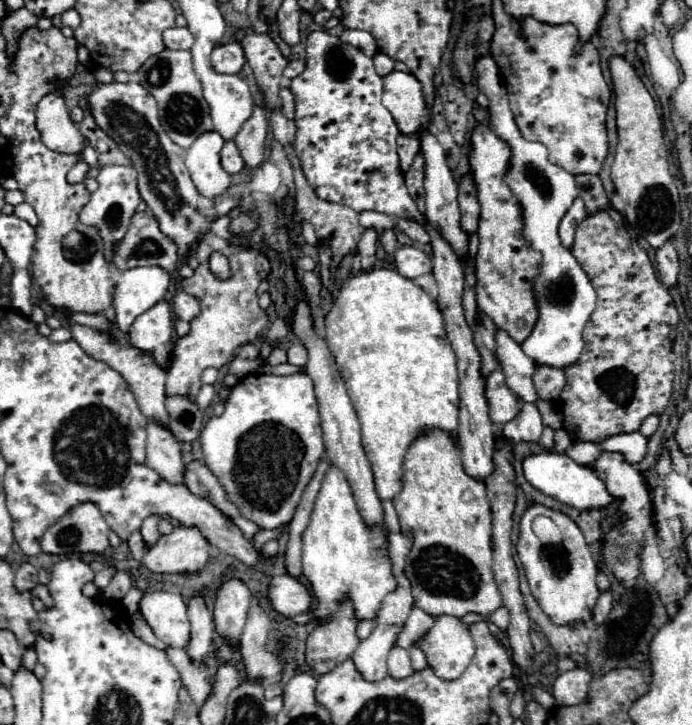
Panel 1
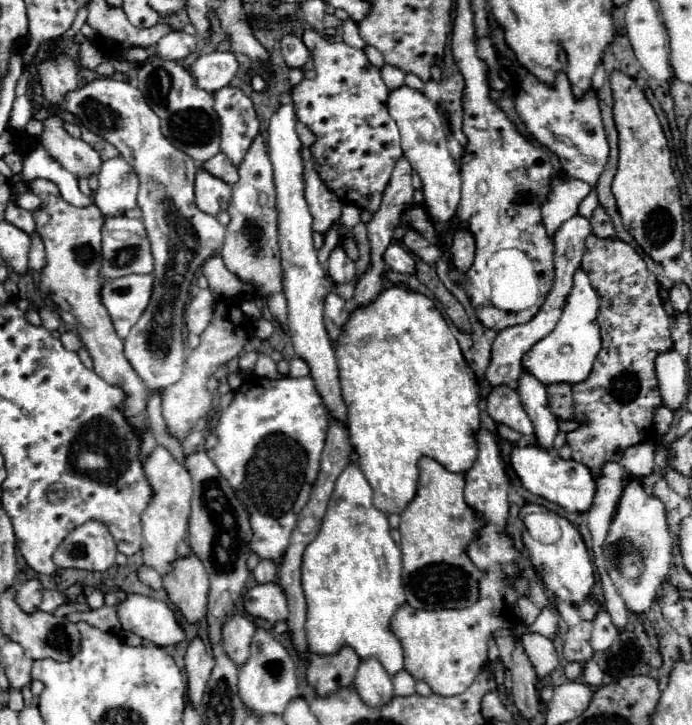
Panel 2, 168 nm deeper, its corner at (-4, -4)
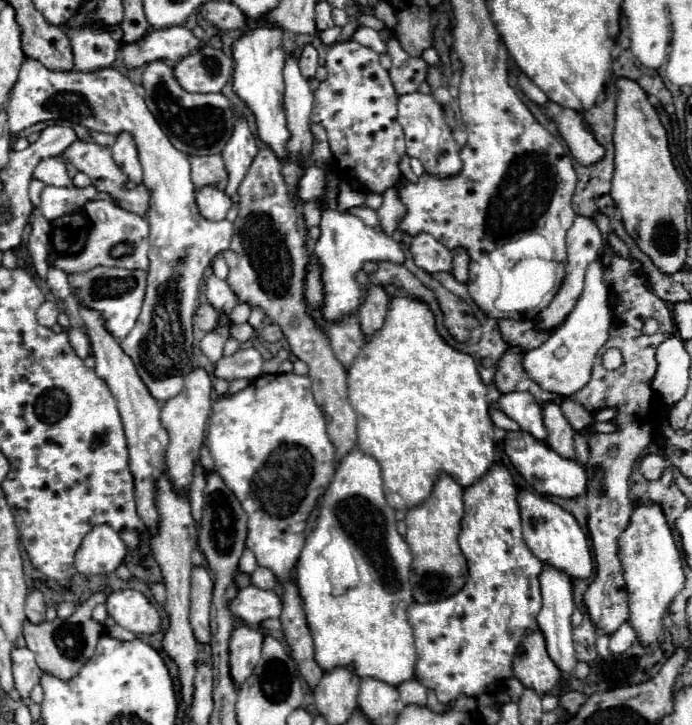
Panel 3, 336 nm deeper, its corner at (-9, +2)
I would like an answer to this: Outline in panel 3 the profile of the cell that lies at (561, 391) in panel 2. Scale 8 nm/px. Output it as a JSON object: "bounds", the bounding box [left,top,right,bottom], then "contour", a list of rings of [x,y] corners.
{"bounds":[560,399,594,433],"contour":[[[564,399],[564,403],[560,405],[562,407],[562,413],[564,417],[568,419],[568,423],[572,425],[572,429],[576,433],[584,431],[586,427],[592,427],[594,425],[594,417],[592,413],[588,413],[580,403],[576,403],[574,399]]]}

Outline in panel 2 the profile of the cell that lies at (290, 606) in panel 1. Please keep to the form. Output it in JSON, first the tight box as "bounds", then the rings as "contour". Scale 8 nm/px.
{"bounds":[245,583,287,623],"contour":[[[279,583],[255,585],[245,593],[245,611],[253,617],[261,617],[269,623],[287,619],[287,597]]]}

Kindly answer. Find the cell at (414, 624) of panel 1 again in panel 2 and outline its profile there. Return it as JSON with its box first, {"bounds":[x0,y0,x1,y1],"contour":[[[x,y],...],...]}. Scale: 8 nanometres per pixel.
{"bounds":[303,463,405,675],"contour":[[[349,463],[339,479],[323,517],[317,539],[303,553],[303,591],[307,599],[307,645],[311,653],[331,655],[337,653],[343,645],[349,645],[357,651],[361,659],[375,657],[383,663],[389,675],[395,675],[403,669],[403,648],[399,639],[389,629],[389,619],[399,605],[405,603],[405,591],[401,585],[401,551],[391,539],[387,515],[373,507],[373,493],[363,475],[363,471]]]}

